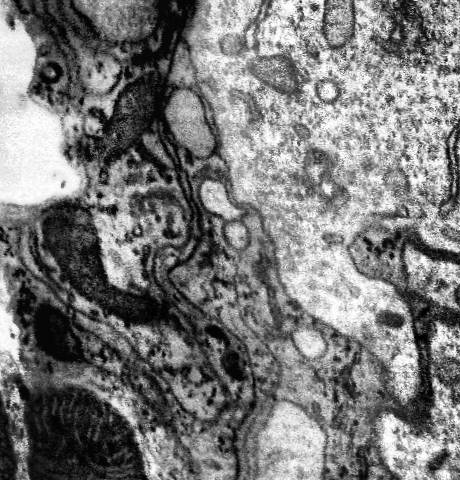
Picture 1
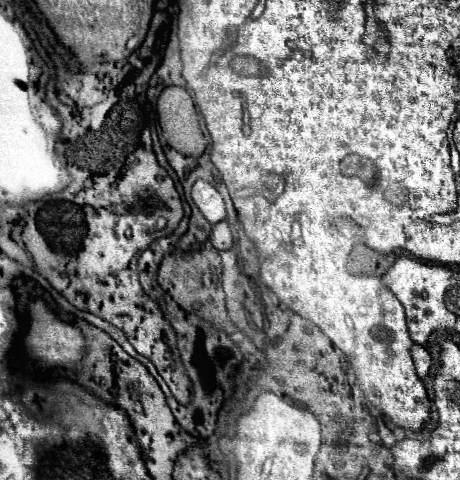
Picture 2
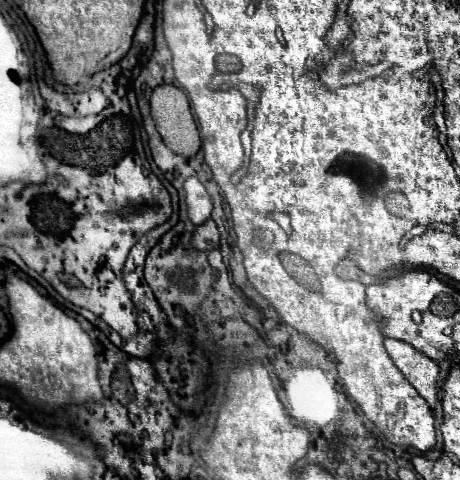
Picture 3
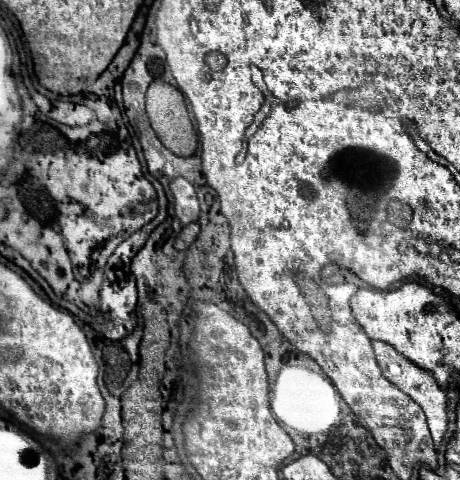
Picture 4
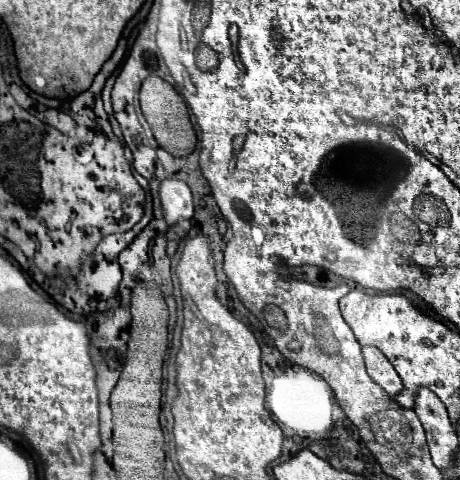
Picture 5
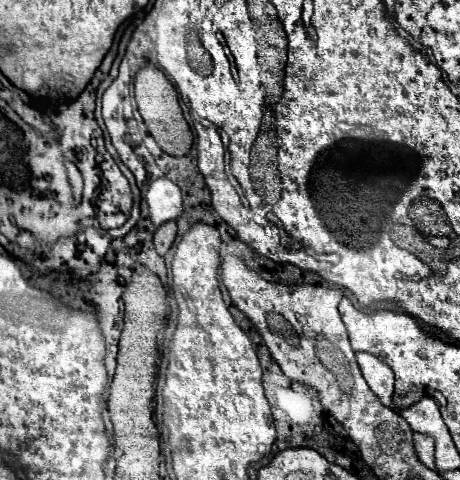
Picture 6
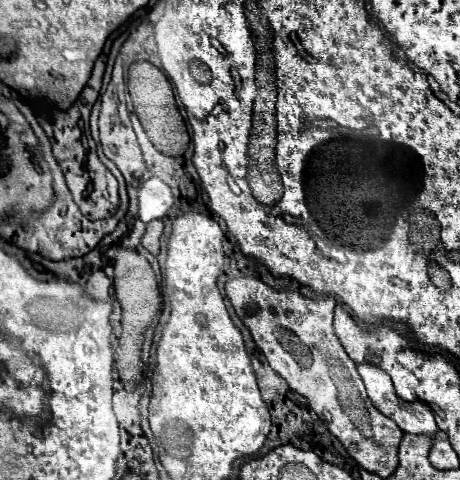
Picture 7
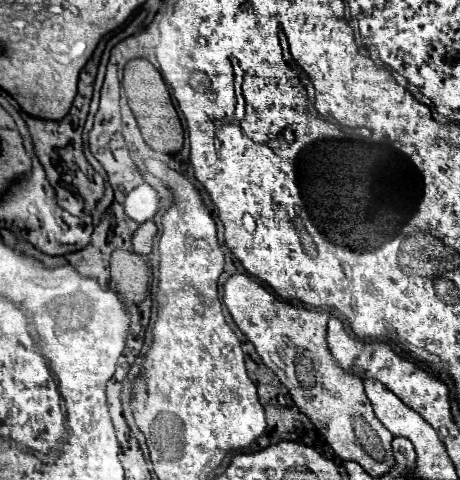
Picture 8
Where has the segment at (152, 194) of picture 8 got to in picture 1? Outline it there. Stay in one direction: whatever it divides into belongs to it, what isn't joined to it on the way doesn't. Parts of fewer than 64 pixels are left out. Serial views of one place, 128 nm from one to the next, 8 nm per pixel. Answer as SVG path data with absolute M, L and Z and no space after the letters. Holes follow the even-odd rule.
M206 178L202 184L200 184L200 202L202 206L206 208L206 212L214 214L214 216L220 216L224 218L226 222L232 222L232 220L240 220L244 216L244 208L236 206L230 198L228 198L228 192L224 188L224 184L220 180L210 180Z

